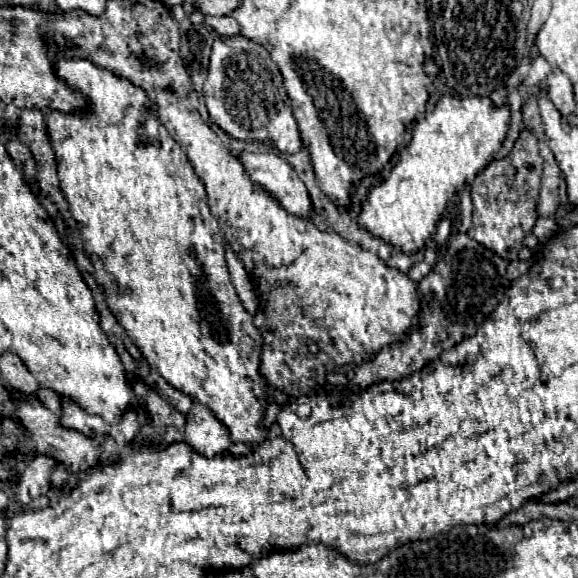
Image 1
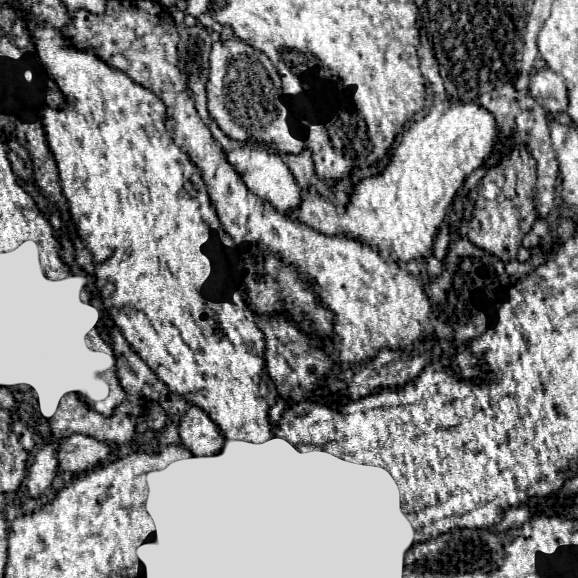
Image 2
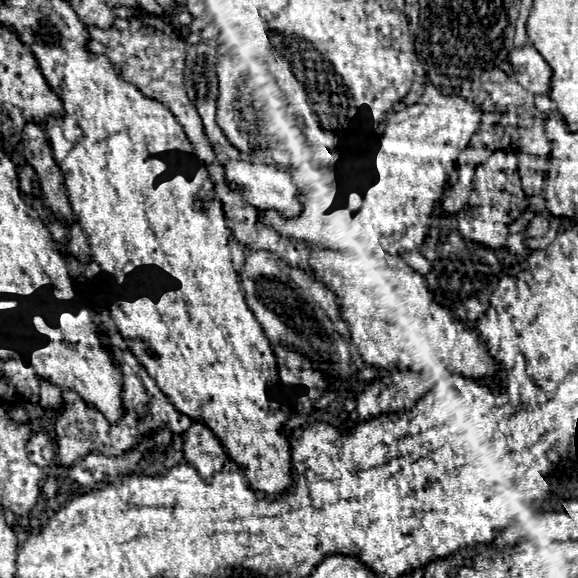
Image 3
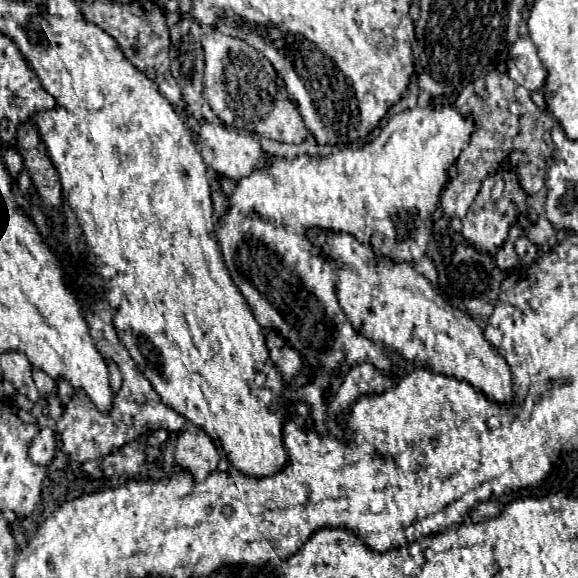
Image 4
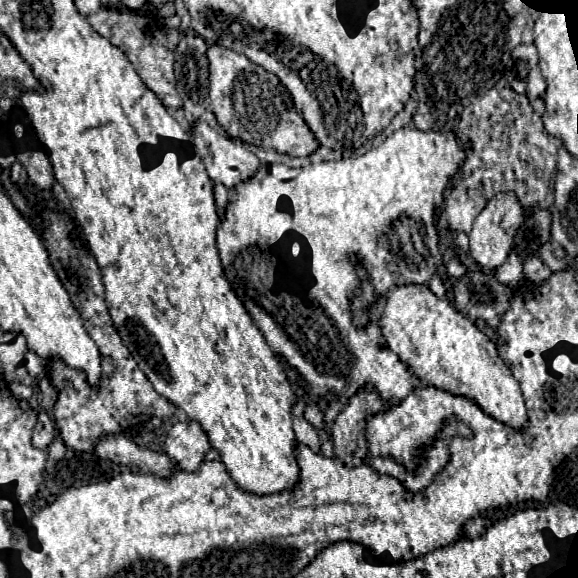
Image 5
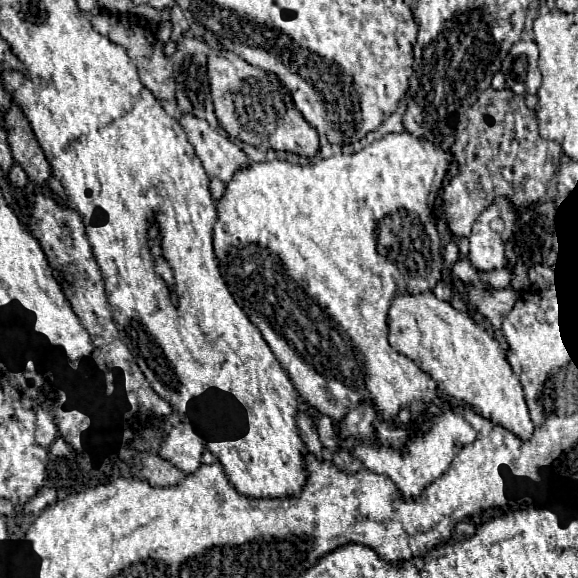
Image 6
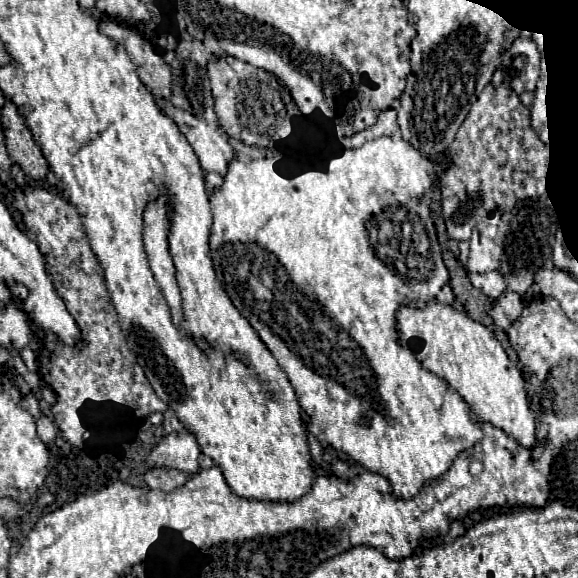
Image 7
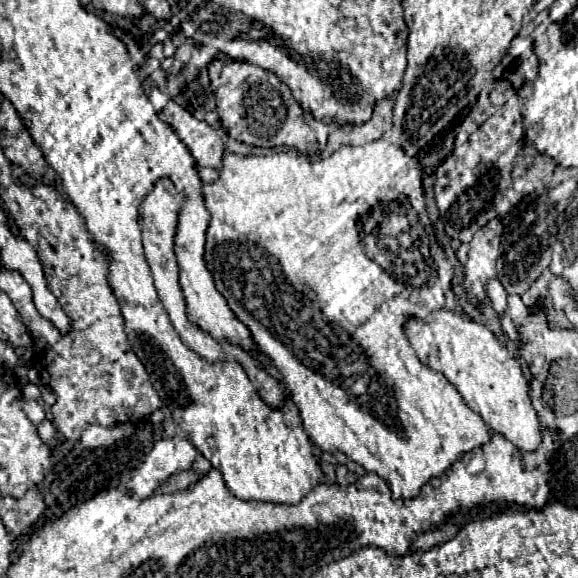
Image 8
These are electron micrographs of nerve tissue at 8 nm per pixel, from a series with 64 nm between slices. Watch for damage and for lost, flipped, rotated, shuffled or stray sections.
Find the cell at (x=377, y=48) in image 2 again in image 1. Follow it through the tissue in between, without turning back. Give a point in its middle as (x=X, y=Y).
(x=352, y=41)

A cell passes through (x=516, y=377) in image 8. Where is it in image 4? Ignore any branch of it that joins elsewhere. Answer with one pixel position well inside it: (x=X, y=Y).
(x=389, y=302)

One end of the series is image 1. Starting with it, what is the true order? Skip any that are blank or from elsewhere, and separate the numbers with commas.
1, 2, 3, 4, 5, 6, 7, 8

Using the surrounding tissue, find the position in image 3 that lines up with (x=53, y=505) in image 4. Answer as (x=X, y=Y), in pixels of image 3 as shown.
(x=56, y=506)

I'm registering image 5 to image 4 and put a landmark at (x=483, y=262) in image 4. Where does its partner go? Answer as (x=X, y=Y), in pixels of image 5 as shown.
(x=489, y=275)

